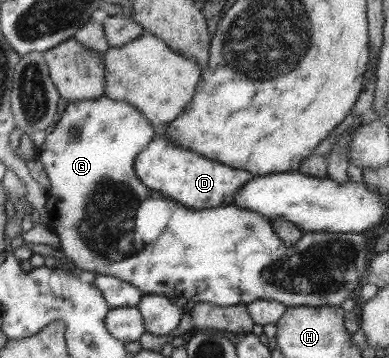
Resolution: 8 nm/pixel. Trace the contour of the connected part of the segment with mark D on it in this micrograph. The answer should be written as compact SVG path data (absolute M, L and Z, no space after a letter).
M167 124L159 126L155 129L154 139L135 157L134 163L135 173L141 183L154 192L179 201L183 208L203 210L233 204L235 193L247 181L253 179L254 175L247 170L233 169L231 166L207 159L195 151L172 145L167 137L164 137Z

